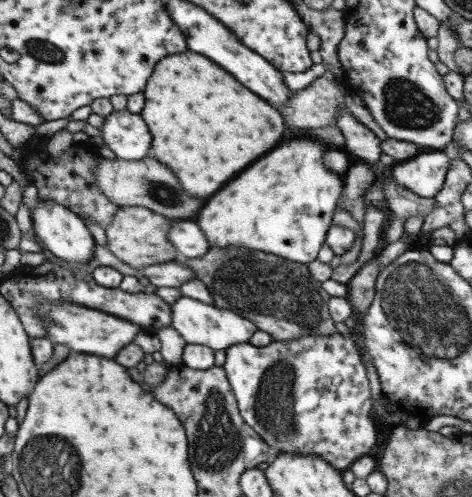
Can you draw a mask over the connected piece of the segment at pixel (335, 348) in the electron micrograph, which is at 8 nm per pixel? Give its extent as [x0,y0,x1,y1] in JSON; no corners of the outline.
[222,333,376,472]

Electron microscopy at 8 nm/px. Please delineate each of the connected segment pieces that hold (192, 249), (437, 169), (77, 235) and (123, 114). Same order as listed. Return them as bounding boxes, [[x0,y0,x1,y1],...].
[[168,220,209,258],[389,150,452,198],[31,198,97,264],[100,110,152,161]]

